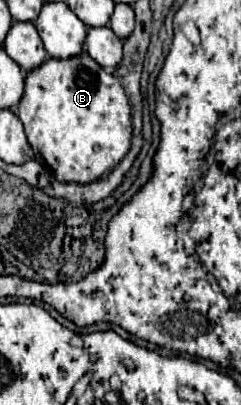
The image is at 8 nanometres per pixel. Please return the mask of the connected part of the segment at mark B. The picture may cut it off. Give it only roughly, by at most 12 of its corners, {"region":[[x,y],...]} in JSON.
{"region":[[86,52],[30,70],[16,114],[60,182],[130,148],[120,80]]}

